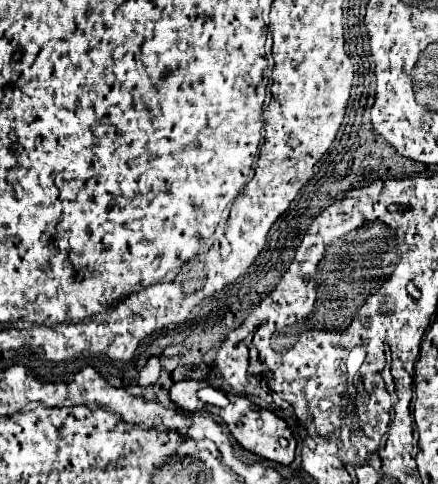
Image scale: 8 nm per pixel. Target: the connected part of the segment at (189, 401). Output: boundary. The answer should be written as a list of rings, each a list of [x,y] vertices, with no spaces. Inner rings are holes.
[[[177,381],[169,391],[171,401],[183,411],[197,411],[201,407],[201,403],[199,403],[199,399],[195,395],[197,389],[199,389],[197,381]]]

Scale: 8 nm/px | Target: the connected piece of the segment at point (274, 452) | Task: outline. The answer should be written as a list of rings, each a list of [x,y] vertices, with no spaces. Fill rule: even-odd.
[[[231,395],[231,407],[223,409],[223,417],[225,417],[227,427],[231,429],[231,435],[237,437],[237,443],[241,447],[245,447],[245,449],[249,449],[249,451],[253,451],[253,453],[257,453],[257,455],[261,455],[265,459],[271,459],[275,463],[281,463],[281,465],[289,465],[295,459],[295,439],[291,435],[291,429],[275,413],[253,405],[245,397]],[[281,437],[287,439],[287,445],[285,447],[279,445],[279,439]]]

